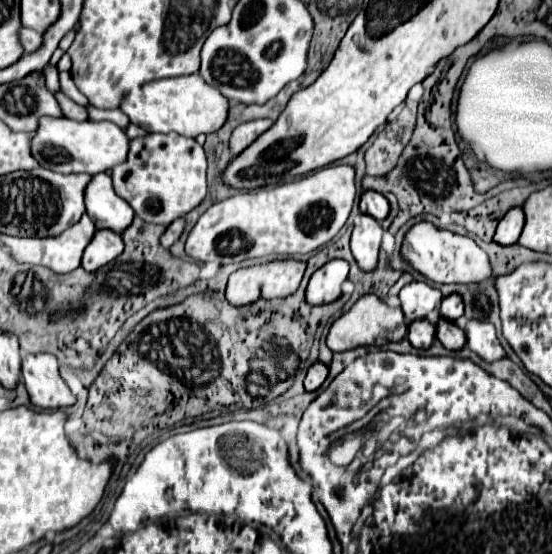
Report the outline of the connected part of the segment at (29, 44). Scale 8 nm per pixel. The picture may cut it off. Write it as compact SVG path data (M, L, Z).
M19 28L19 40L21 40L21 46L25 48L25 52L37 50L41 46L41 34L35 30L29 30L29 28Z

